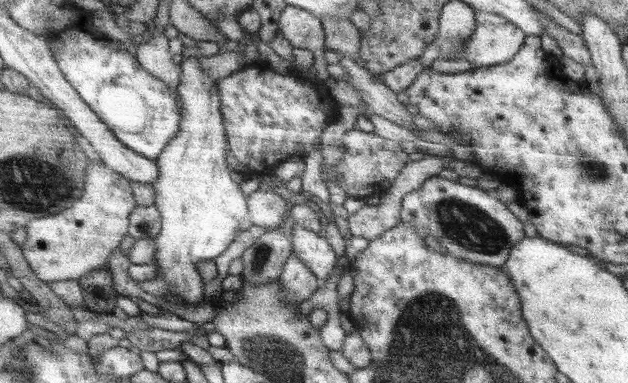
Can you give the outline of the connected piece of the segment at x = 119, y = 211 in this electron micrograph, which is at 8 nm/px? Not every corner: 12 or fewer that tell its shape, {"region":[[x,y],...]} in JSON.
{"region":[[87,165],[72,208],[25,226],[45,282],[107,268],[138,207],[131,181]]}

